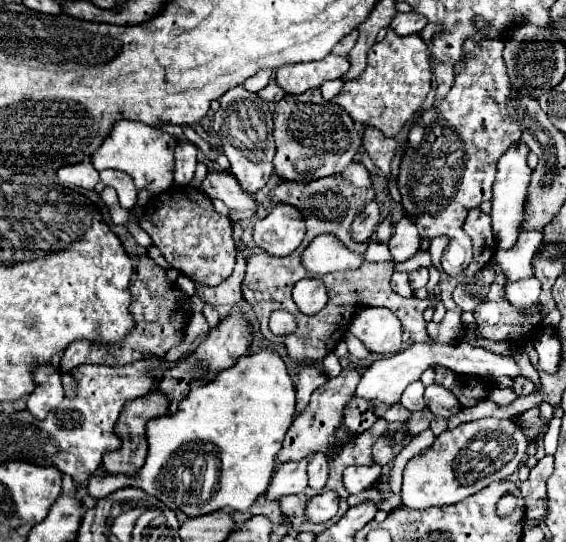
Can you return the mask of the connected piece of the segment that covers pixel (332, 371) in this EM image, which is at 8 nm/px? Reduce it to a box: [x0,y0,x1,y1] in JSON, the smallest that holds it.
[322,353,338,377]

